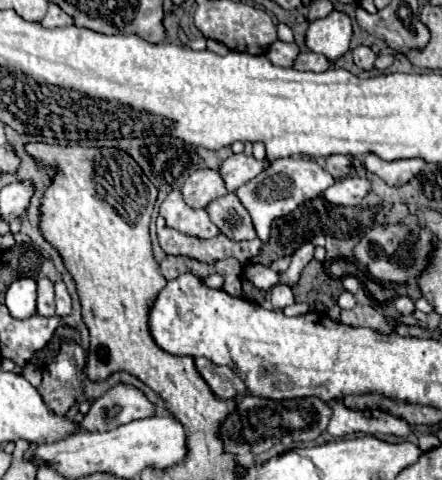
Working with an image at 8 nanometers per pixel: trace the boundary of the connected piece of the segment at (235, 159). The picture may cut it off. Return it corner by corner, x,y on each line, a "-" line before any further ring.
240,153
224,159
224,163
218,167
218,173
226,183
226,189
236,191
240,185
254,179
260,171
264,171
264,167
266,161
258,161
254,157
246,157
244,153

